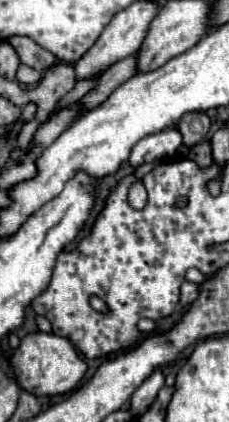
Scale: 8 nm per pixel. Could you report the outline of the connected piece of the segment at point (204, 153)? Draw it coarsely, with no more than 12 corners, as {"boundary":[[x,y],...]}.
{"boundary":[[211,144],[193,146],[195,162],[201,168],[213,164]]}

